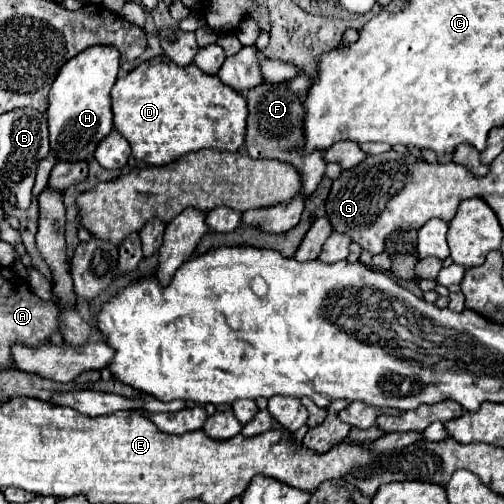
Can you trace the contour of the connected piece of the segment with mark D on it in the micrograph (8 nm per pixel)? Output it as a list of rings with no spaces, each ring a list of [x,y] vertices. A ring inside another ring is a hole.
[[[158,56],[116,80],[112,114],[114,128],[130,142],[132,156],[148,166],[164,166],[202,148],[236,152],[244,144],[248,110],[244,96],[226,88],[218,76],[208,76],[194,64],[182,68]]]

